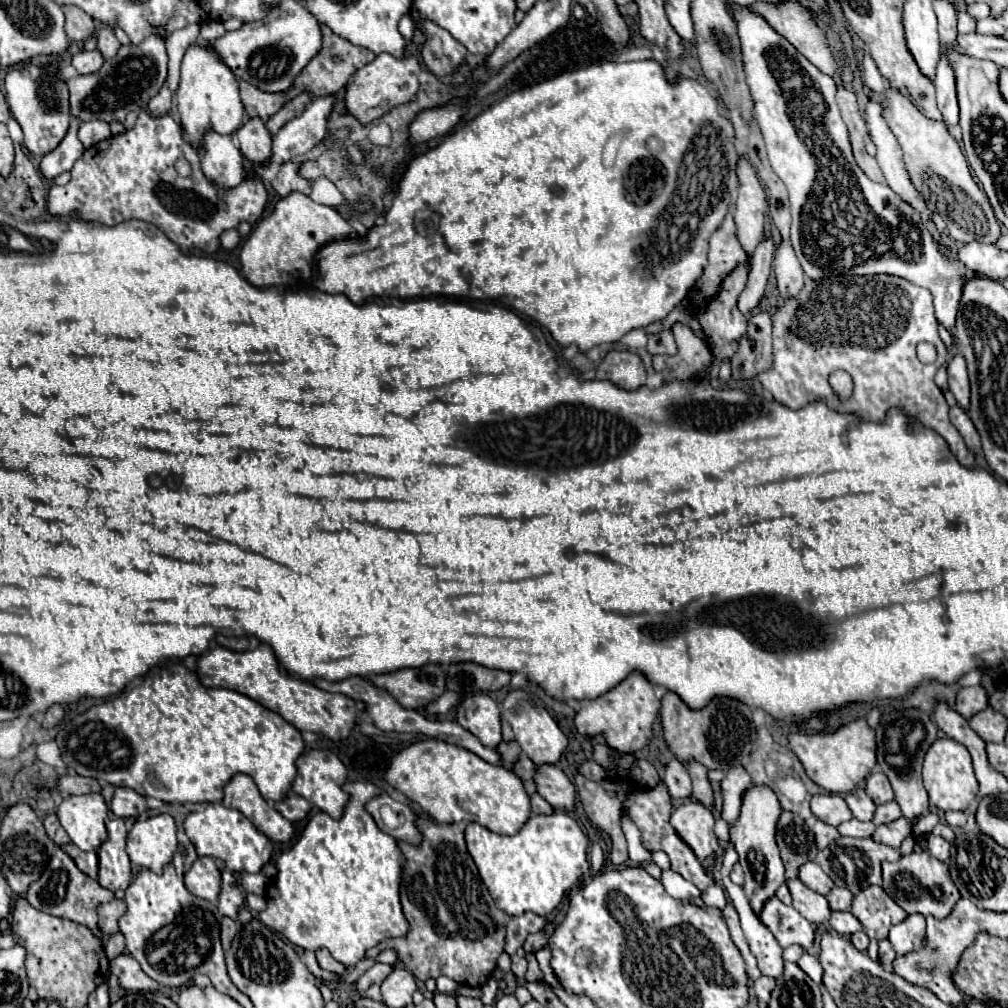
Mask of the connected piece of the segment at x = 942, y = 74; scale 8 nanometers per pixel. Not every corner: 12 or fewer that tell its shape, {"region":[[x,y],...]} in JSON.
{"region":[[940,55],[934,85],[946,127],[958,125],[954,75]]}

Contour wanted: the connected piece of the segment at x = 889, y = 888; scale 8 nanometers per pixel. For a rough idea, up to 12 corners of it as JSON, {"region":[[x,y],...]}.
{"region":[[926,849],[884,861],[882,889],[906,913],[944,919],[960,893]]}

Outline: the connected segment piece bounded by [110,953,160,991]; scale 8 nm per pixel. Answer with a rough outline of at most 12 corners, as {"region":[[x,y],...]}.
{"region":[[128,953],[110,959],[110,973],[126,991],[160,987]]}

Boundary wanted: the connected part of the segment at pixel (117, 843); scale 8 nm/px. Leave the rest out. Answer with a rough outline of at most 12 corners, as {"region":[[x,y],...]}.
{"region":[[108,819],[98,849],[98,883],[126,889],[132,879],[124,819]]}

